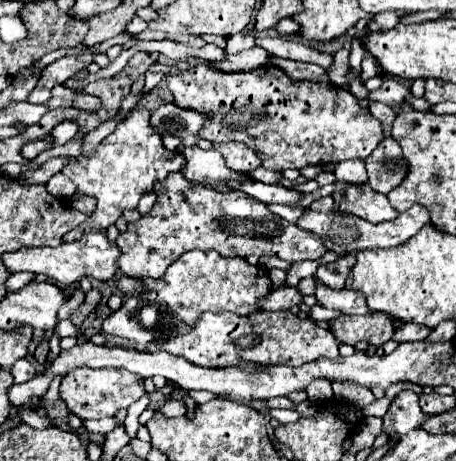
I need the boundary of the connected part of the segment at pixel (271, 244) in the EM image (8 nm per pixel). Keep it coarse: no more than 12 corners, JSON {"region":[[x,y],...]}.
{"region":[[181,172],[117,238],[129,278],[187,250],[291,264],[327,252],[245,192]]}

